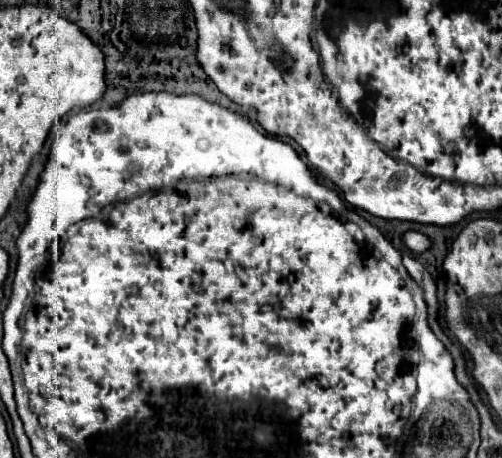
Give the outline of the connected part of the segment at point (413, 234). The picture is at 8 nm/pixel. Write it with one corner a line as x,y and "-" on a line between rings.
407,231
407,233
403,233
403,243
405,243
407,249
411,249
413,253
423,253
425,249
431,247
429,237
425,237
425,235
419,233
419,231

